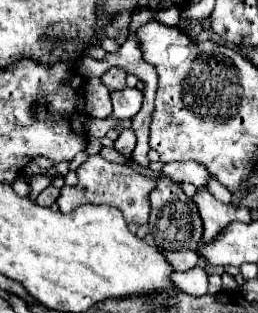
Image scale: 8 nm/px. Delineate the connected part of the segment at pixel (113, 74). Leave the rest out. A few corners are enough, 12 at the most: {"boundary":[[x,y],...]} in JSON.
{"boundary":[[110,67],[102,81],[110,91],[126,87],[126,71]]}

